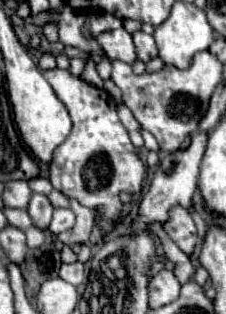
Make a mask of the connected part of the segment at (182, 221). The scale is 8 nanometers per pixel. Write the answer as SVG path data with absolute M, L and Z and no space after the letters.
M172 210L170 222L166 222L164 230L184 254L188 254L188 256L192 254L198 236L196 236L196 224L188 210Z

